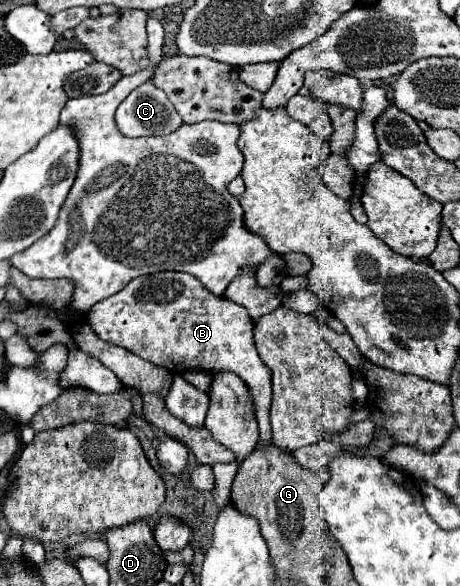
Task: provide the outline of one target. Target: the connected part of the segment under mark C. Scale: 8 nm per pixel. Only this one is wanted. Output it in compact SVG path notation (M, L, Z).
M147 81L117 107L115 123L125 137L149 137L177 131L183 119L167 95Z

